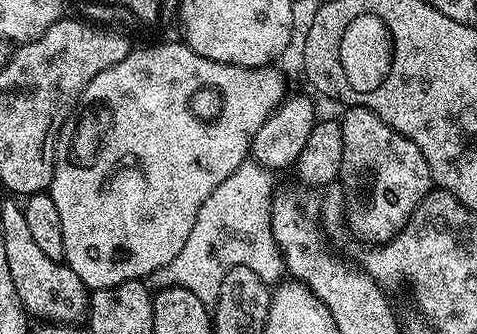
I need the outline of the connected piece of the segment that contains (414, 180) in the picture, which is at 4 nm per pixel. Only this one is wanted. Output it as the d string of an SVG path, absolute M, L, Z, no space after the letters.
M352 105L346 112L341 117L345 155L341 159L339 181L345 195L347 227L352 238L360 237L383 247L408 228L423 198L432 192L429 163L425 163L425 155L413 142L393 131L373 111Z

